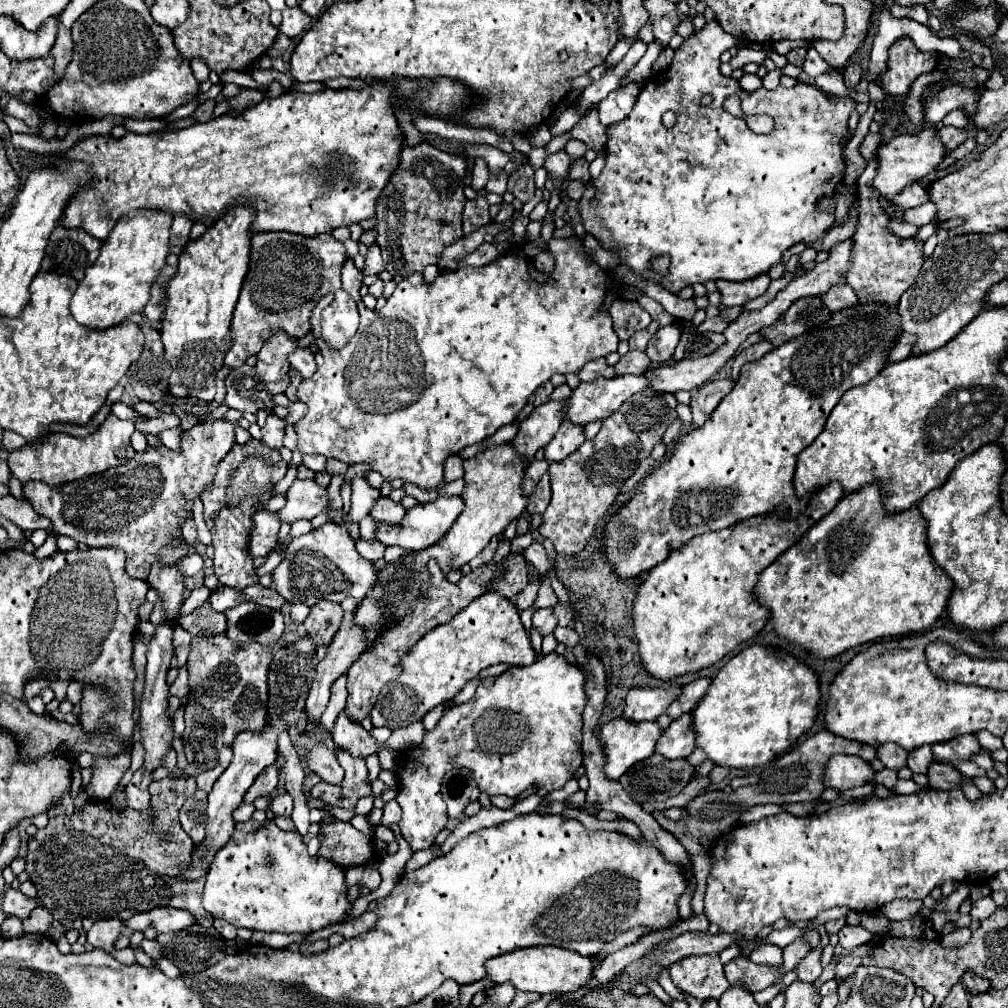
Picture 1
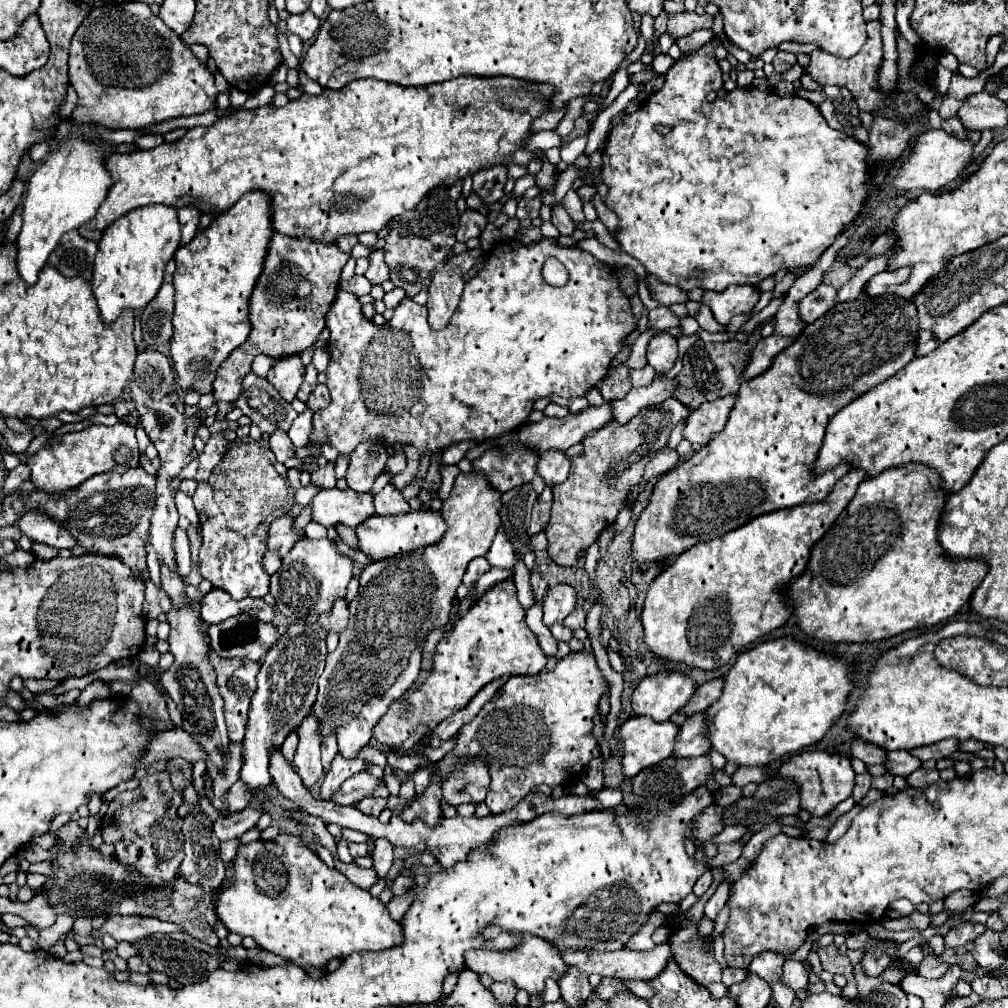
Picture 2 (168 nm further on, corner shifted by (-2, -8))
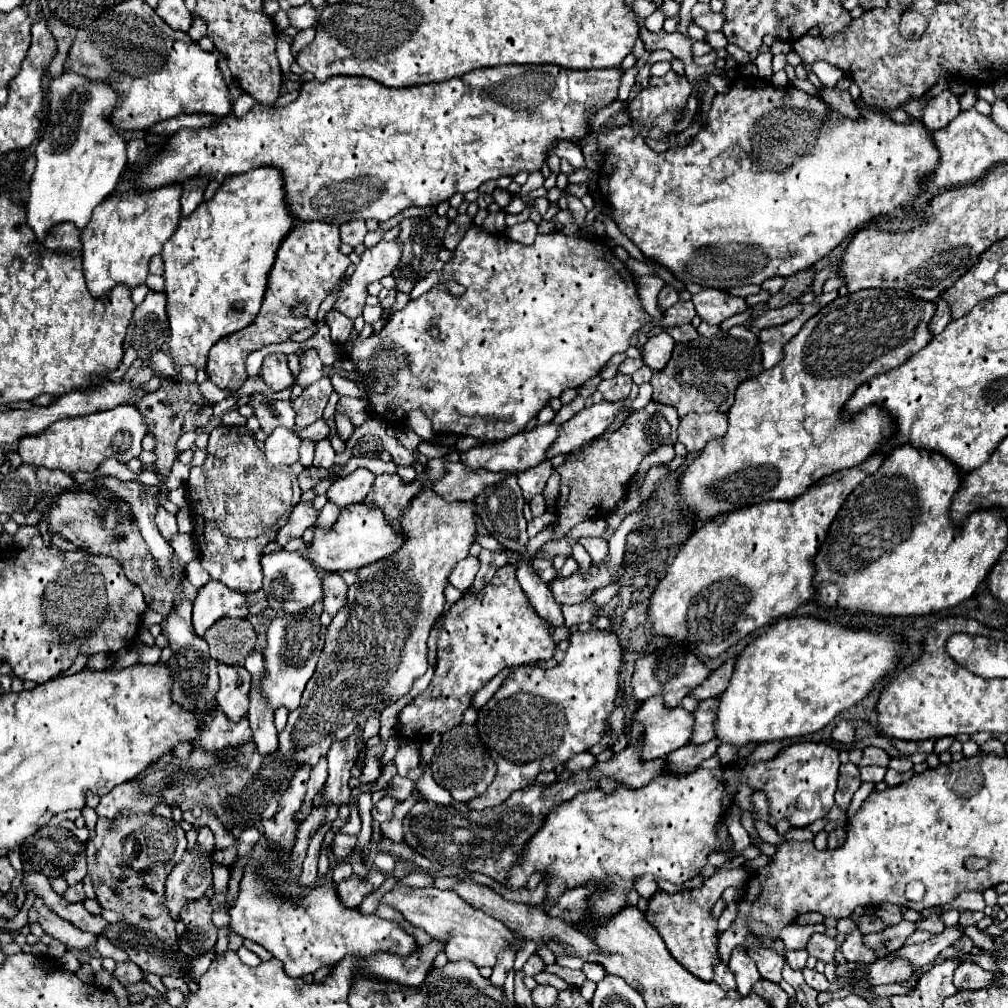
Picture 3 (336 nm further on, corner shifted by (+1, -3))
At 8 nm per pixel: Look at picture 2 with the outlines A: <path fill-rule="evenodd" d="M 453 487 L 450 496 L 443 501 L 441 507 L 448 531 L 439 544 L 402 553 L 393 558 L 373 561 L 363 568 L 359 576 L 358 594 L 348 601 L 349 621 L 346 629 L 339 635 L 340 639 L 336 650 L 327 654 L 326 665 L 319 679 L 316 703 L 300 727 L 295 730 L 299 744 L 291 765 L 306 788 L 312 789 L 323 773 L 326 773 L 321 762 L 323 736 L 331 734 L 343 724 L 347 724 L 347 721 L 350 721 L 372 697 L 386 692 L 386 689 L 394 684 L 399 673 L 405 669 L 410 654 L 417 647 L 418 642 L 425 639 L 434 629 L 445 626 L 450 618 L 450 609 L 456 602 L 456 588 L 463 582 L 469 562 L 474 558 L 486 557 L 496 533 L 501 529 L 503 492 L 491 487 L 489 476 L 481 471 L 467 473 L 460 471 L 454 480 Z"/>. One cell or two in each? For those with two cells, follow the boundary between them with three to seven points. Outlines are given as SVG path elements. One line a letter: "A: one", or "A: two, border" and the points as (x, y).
A: two, border (310, 713), (313, 712), (318, 717), (322, 737)

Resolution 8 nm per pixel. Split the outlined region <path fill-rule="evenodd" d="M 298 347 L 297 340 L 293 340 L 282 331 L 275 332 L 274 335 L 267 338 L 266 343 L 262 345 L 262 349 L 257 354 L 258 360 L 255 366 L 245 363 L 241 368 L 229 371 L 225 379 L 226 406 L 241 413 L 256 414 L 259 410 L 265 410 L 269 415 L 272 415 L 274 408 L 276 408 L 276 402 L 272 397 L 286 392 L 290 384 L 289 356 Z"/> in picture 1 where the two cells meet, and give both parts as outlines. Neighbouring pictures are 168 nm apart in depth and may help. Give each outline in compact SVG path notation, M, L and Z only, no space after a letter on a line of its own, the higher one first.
M282 331L275 332L262 345L262 349L257 354L255 368L270 394L277 395L286 392L290 384L289 356L298 347L297 340L293 340Z
M245 363L241 368L229 371L225 383L225 404L230 409L251 414L259 410L265 410L269 415L274 413L276 402L272 398L273 394L267 392L255 366Z

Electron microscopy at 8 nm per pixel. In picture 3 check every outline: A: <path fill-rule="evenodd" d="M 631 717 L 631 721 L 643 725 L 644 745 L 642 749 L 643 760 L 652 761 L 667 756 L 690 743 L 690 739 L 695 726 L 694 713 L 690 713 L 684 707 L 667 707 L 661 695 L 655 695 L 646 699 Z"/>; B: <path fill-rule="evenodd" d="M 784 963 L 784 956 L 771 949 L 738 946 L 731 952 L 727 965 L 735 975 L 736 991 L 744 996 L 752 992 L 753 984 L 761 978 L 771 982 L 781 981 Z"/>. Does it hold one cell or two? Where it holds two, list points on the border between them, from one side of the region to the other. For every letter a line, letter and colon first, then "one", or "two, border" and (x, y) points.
A: one
B: two, border (746, 949), (746, 953), (754, 962), (758, 973), (762, 977)

